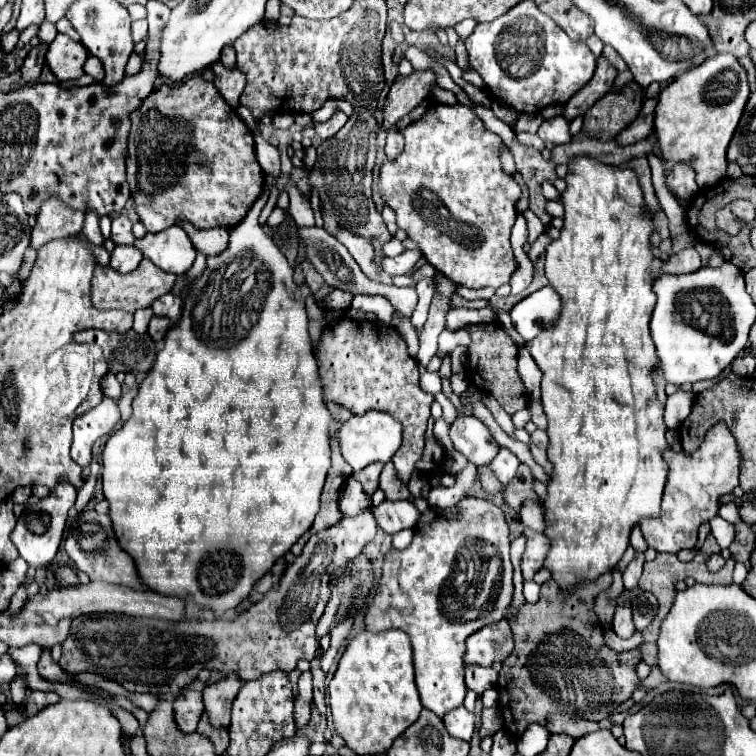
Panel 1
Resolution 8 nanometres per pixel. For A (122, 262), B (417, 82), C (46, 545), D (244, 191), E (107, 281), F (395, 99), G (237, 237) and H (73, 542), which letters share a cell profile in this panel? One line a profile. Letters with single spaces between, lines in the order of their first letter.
A
B F
C
D
E
G
H

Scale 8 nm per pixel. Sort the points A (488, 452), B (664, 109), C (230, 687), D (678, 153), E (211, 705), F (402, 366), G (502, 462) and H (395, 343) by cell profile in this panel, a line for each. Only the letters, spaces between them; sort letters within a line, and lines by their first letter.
A
B D
C E
F H
G

